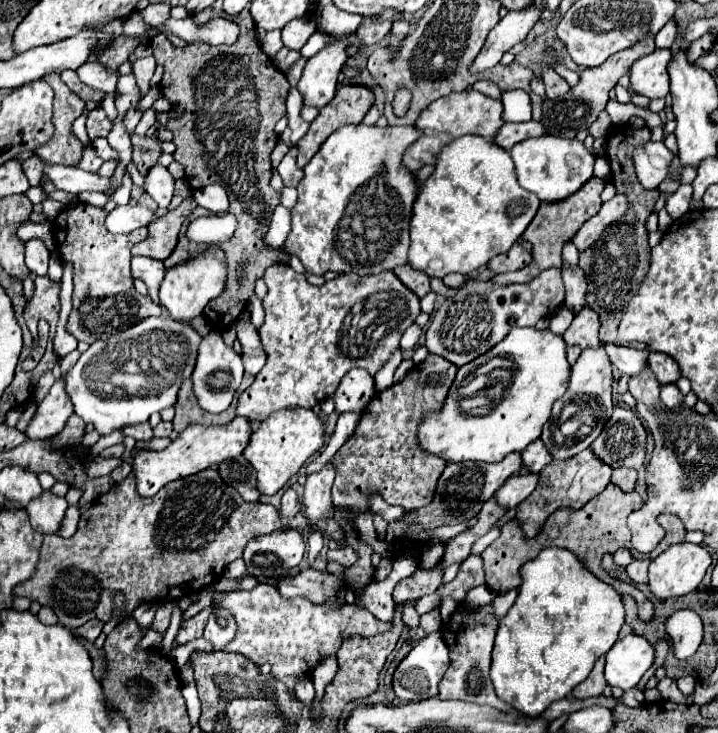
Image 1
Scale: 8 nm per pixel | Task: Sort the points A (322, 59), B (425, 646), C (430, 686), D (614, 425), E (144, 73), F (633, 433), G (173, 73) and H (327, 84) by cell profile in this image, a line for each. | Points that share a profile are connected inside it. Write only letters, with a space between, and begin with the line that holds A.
A H
B C
D F
E
G

